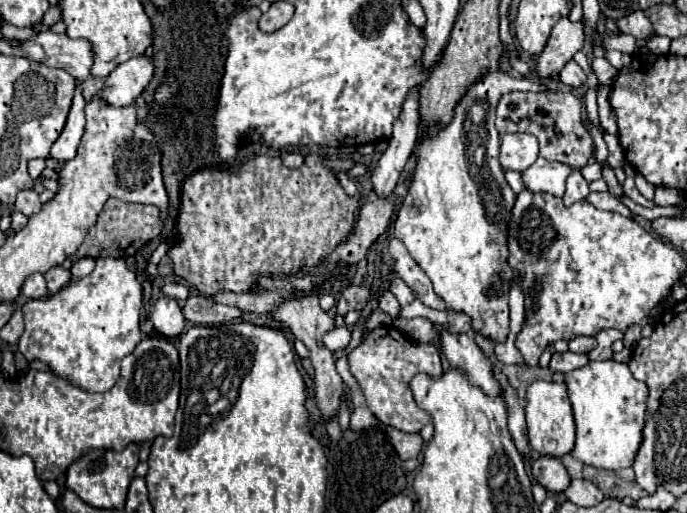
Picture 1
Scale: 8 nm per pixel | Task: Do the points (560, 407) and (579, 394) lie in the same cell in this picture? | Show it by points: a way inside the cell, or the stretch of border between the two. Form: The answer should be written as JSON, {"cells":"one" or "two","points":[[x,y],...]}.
{"cells":"two","points":[[564,382],[567,386],[567,393],[573,408],[573,415],[575,418],[576,425],[576,441],[575,446],[571,451],[571,454]]}

